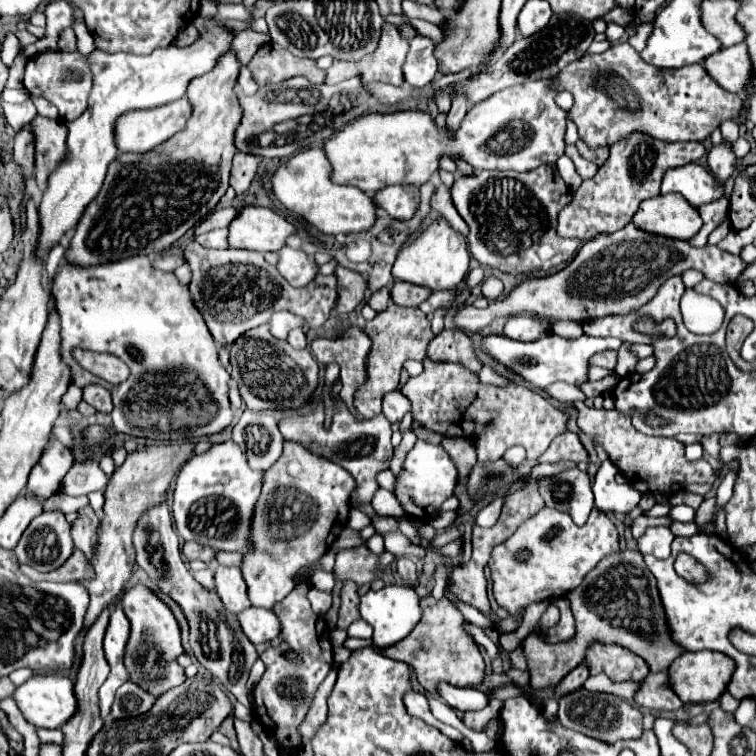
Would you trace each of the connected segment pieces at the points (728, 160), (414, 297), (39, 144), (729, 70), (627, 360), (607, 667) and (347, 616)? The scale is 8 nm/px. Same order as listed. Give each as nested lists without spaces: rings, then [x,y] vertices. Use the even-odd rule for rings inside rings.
[[[722,140],[722,144],[712,146],[712,150],[708,152],[708,168],[714,174],[714,178],[718,178],[718,182],[726,182],[736,166],[736,156],[732,150],[732,144],[728,144],[726,140]]]
[[[396,282],[390,290],[392,302],[398,306],[418,306],[424,300],[428,300],[430,294],[432,294],[430,288],[408,284],[408,282]]]
[[[34,116],[30,122],[30,130],[34,134],[34,150],[36,150],[36,184],[40,190],[46,188],[46,178],[56,162],[62,160],[66,152],[66,124],[62,120],[50,120],[44,116]]]
[[[744,42],[710,54],[702,66],[716,80],[716,84],[728,92],[740,94],[750,84],[750,58]]]
[[[624,342],[618,349],[617,364],[614,371],[622,378],[634,373],[634,366],[638,362],[638,358],[630,352],[630,346],[631,343]]]
[[[590,644],[586,650],[586,658],[590,674],[604,672],[610,680],[630,680],[640,682],[650,670],[642,658],[626,652],[622,646],[606,646],[606,644]]]
[[[346,582],[342,588],[342,608],[338,616],[338,626],[348,628],[354,620],[358,620],[358,584],[356,582]]]

